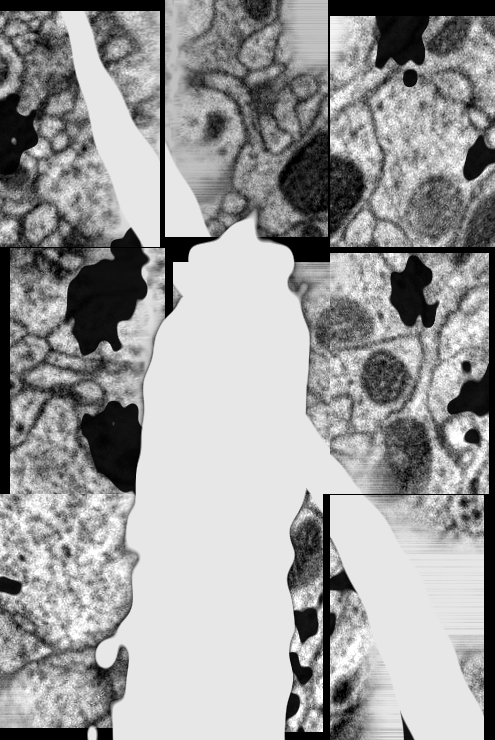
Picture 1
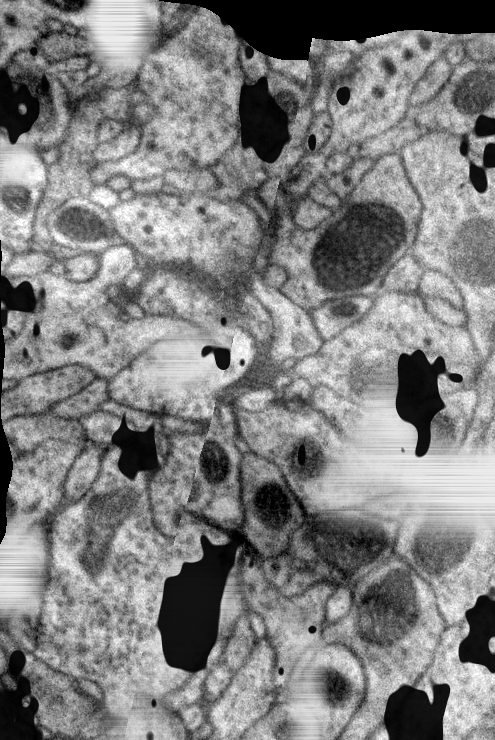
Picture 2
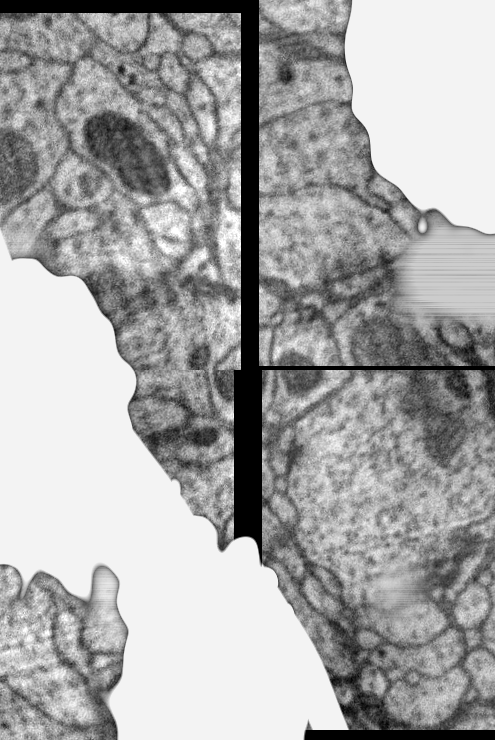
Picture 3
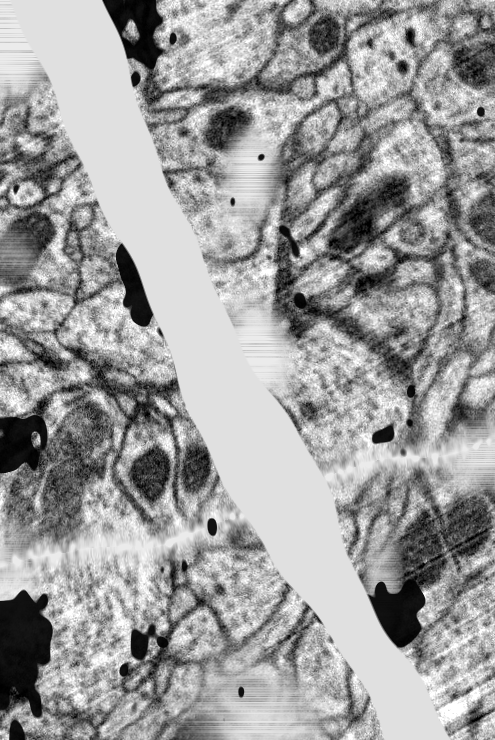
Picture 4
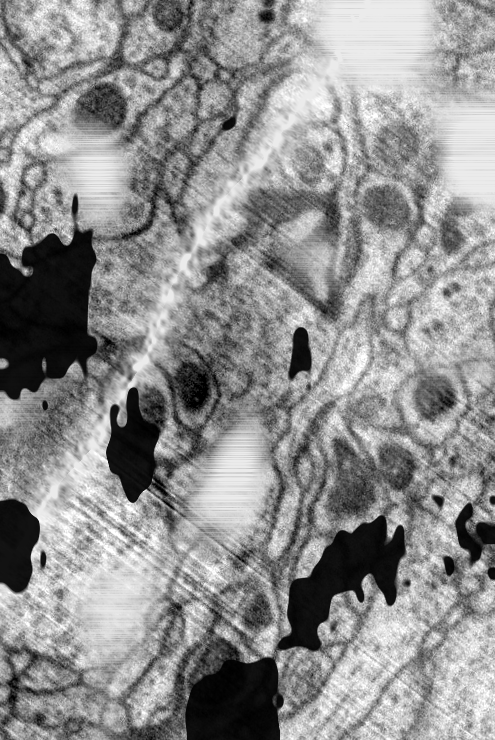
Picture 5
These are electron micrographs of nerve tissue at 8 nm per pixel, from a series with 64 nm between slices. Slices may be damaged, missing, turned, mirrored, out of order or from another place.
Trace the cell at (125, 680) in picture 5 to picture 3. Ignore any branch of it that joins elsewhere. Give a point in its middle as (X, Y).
(326, 605)

